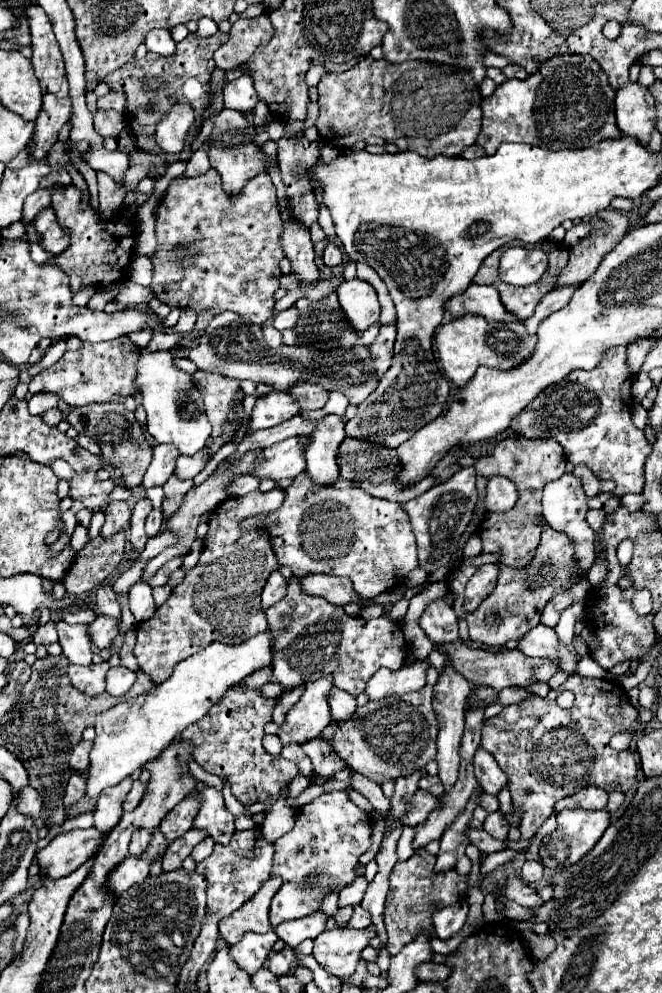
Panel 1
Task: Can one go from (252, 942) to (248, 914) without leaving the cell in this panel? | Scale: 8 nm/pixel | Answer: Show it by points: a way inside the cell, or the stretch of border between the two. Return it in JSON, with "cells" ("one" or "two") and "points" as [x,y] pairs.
{"cells":"two","points":[[230,944],[238,943],[243,938],[243,935],[248,932],[265,934],[272,930]]}

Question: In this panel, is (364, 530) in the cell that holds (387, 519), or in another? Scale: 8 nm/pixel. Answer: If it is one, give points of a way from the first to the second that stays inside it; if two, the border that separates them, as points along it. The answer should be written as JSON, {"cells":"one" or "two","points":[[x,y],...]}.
{"cells":"one","points":[[375,522]]}

